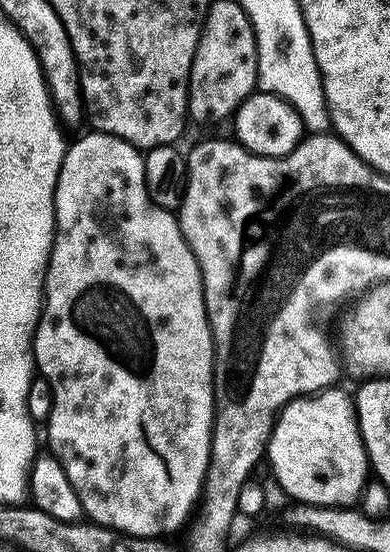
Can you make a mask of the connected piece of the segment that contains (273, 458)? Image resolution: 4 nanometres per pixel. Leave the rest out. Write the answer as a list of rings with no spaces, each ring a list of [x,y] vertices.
[[[334,386],[326,388],[316,394],[308,396],[298,396],[295,400],[290,400],[284,408],[277,414],[273,422],[273,433],[269,436],[269,447],[267,449],[267,464],[271,469],[272,479],[277,479],[277,484],[290,496],[290,501],[308,504],[310,506],[349,506],[360,497],[362,489],[365,488],[367,479],[370,477],[369,455],[365,452],[365,444],[361,441],[361,431],[357,425],[357,409],[352,395],[340,392],[340,387]]]

